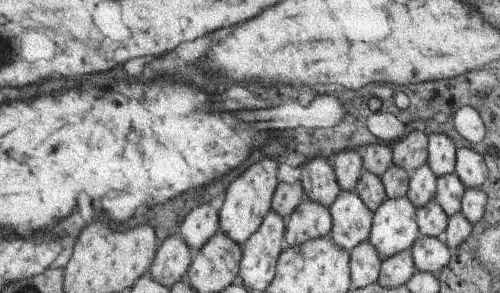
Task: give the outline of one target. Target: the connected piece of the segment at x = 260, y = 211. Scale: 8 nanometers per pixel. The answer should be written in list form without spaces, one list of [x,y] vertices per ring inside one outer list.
[[[266,157],[249,167],[226,191],[226,200],[220,210],[223,231],[239,244],[247,244],[260,231],[261,225],[274,209],[274,200],[280,185],[280,164],[275,159]]]

